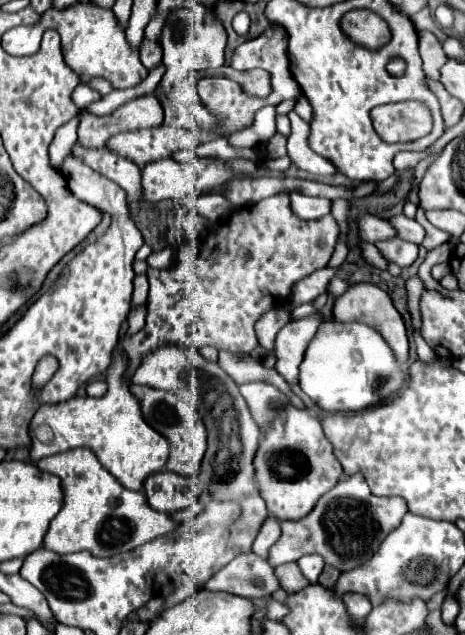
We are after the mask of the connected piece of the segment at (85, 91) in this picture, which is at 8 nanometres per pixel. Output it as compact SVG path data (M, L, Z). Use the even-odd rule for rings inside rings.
M78 84L72 92L72 102L76 104L78 110L84 110L90 102L100 100L100 94L96 90L92 90L88 84Z

